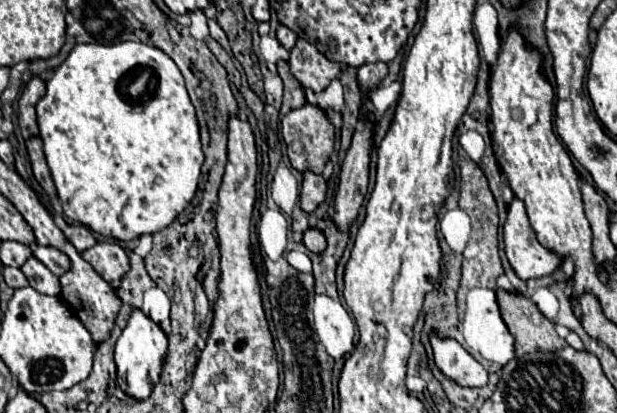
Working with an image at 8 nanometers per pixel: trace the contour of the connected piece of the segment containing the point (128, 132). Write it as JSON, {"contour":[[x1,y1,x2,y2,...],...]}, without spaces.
{"contour":[[120,42,116,46,102,46,102,44,74,46,70,56,54,70,54,76,46,82,46,96,36,104,36,112,38,112,38,124,40,124,40,138,44,142,44,154,46,154,48,168,52,172,52,180,54,180,58,198,62,202,64,214,76,222,82,222,90,230,108,238,128,242,128,240,140,238,142,234,154,234,166,228,180,212,184,212,184,208,194,198,198,180,200,180,200,168,204,162,196,110,194,110,194,104,190,102,190,96,178,66,160,48,154,48,142,42]]}

